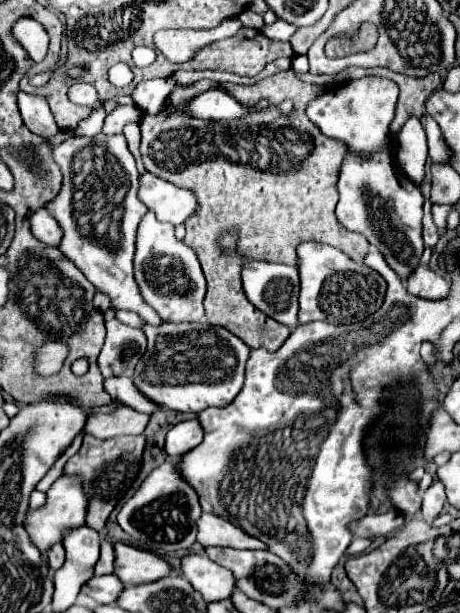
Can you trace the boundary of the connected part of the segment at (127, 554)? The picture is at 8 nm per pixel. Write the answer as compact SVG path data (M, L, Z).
M114 543L114 553L114 575L118 575L126 587L150 583L170 573L168 563L150 551L142 551L124 543Z

